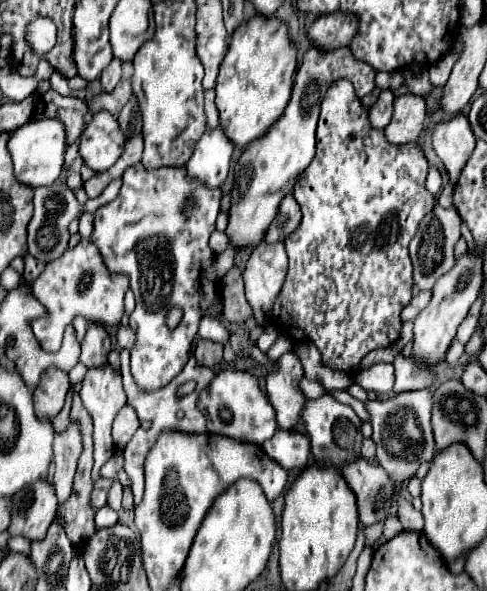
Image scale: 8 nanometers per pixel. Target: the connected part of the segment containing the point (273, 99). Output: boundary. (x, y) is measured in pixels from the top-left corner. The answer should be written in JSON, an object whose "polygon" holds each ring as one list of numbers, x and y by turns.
{"polygon":[[254,17,242,23,232,39,216,79,216,107,220,129,240,149,262,137,284,113,296,73,296,49,286,25,278,17]]}

